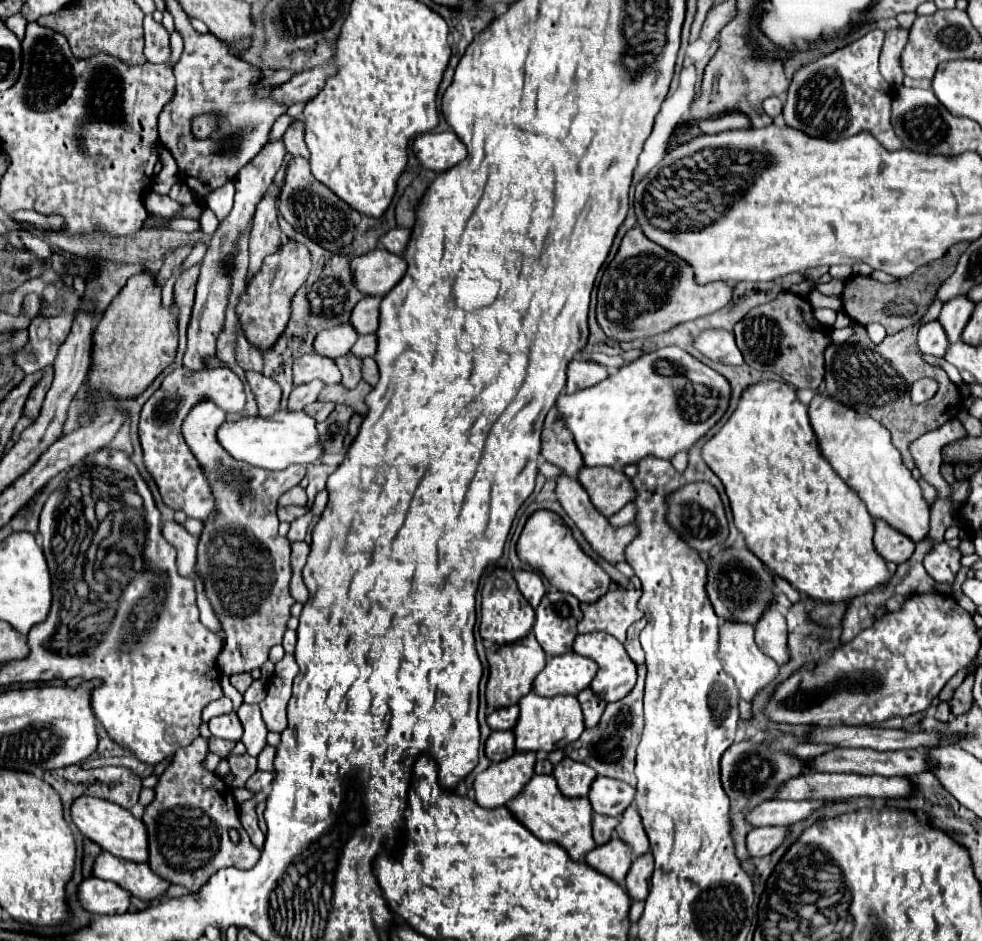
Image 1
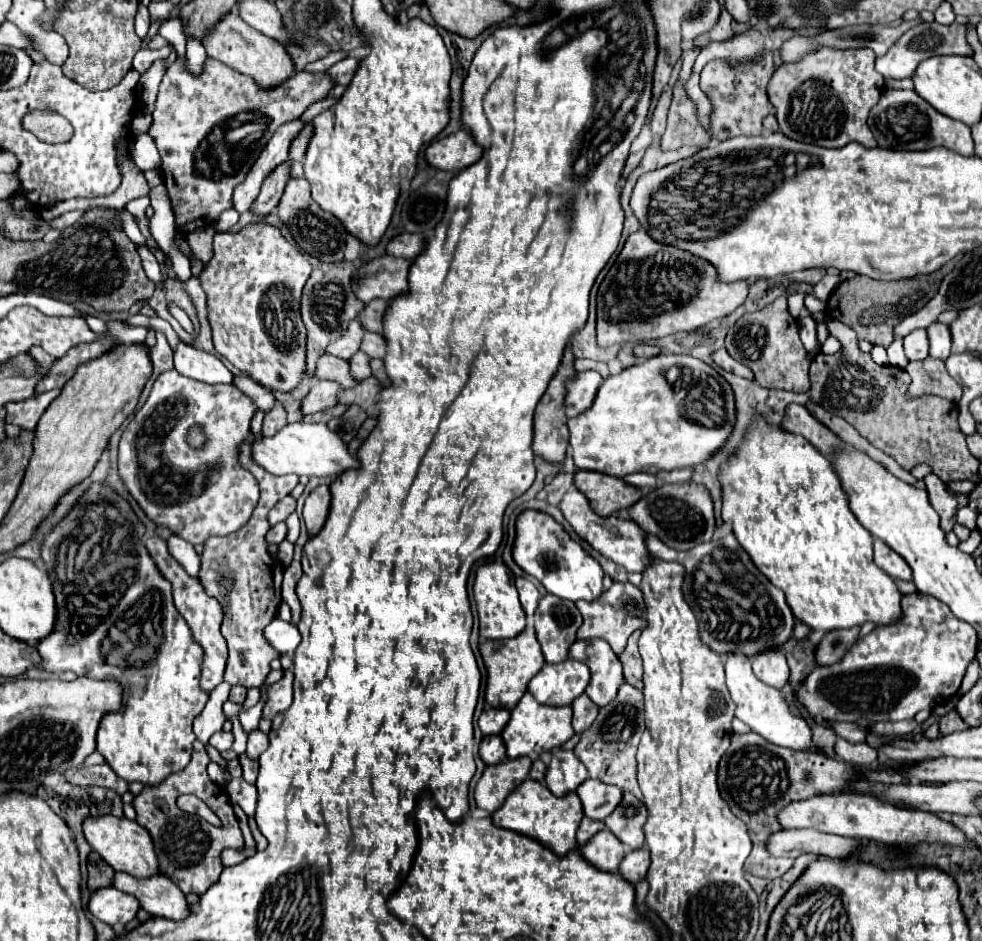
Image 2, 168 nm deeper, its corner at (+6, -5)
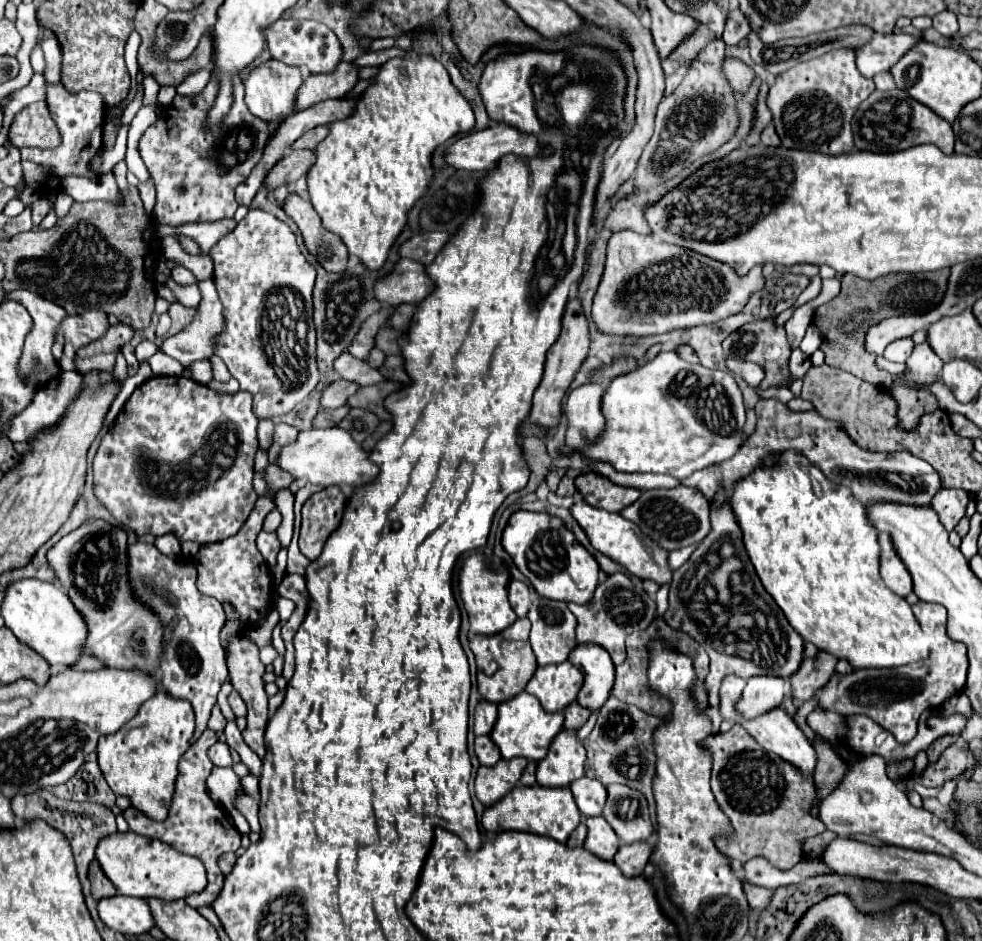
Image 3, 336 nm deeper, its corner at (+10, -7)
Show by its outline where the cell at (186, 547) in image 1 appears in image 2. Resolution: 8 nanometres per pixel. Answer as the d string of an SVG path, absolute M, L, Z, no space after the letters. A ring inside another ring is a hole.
M150 537L150 539L146 539L146 549L148 549L150 557L154 559L154 563L158 565L160 573L172 583L174 605L176 605L178 613L186 619L186 623L188 623L188 627L190 627L190 631L192 631L194 641L204 649L200 687L202 687L202 691L210 693L214 687L218 687L218 685L224 681L224 669L226 669L226 659L228 659L226 639L224 639L222 633L220 633L220 625L222 625L222 619L224 619L224 609L222 609L222 605L218 603L218 599L206 595L206 591L202 589L202 585L200 585L198 579L190 577L190 575L184 571L184 567L168 555L166 541L164 541L164 539L160 539L160 537Z

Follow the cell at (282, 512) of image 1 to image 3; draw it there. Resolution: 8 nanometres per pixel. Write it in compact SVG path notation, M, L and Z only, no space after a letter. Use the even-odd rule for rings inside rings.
M260 531L258 539L256 539L258 551L262 553L264 561L274 569L276 567L276 555L280 551L280 541L276 537L276 533L268 533L268 531Z

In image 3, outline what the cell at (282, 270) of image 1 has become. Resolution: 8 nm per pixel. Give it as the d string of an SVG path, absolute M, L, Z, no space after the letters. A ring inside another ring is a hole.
M258 209L248 211L248 215L236 225L236 229L230 231L228 235L224 235L210 249L210 257L214 261L214 285L218 289L218 297L224 307L222 315L226 317L226 333L222 333L222 337L218 337L218 341L214 341L214 353L226 363L232 377L240 383L240 389L250 391L254 395L254 413L258 419L272 419L272 417L284 415L284 413L292 411L300 401L304 401L312 393L316 383L320 381L320 373L316 367L316 331L314 331L314 323L312 323L312 287L314 287L314 279L316 279L316 269L298 249L296 237L290 231L290 227L286 223L278 221L274 215L270 215L266 211L258 211Z

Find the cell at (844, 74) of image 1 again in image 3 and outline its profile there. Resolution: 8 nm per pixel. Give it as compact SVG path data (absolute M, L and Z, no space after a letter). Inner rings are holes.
M838 49L830 51L822 57L810 59L806 63L800 63L784 73L780 73L774 81L774 87L770 87L766 105L774 113L774 125L776 133L784 147L788 149L804 149L804 151L820 151L828 155L840 155L854 149L854 137L852 137L852 117L862 101L870 97L874 91L874 81L866 79L856 69L856 53L852 49Z

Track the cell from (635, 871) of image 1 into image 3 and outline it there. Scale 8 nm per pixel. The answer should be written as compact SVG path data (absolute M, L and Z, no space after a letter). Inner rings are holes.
M654 839L632 843L632 845L622 845L614 857L614 863L620 867L620 871L626 877L638 877L642 875L648 863L652 847L654 847Z

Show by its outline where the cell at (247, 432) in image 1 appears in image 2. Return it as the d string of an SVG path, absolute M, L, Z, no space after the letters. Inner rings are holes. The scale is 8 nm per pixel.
M290 423L274 437L264 437L262 441L254 443L252 455L256 463L266 467L266 471L272 475L296 473L300 477L338 477L348 469L360 467L356 455L348 451L348 445L338 433L330 431L326 423Z

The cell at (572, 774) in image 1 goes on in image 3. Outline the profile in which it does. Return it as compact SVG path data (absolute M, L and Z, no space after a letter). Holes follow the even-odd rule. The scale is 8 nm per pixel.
M560 731L548 749L548 755L538 763L536 779L542 787L568 787L572 781L584 777L584 759L586 751L576 739L576 731Z

